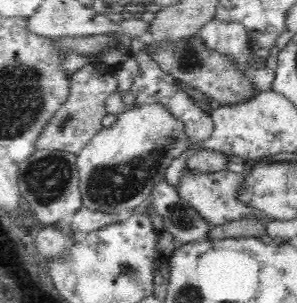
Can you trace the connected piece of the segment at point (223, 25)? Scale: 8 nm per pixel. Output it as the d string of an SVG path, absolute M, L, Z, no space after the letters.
M213 18L200 28L199 36L205 41L207 49L236 60L236 66L241 70L247 66L247 62L251 62L250 41L242 22Z

